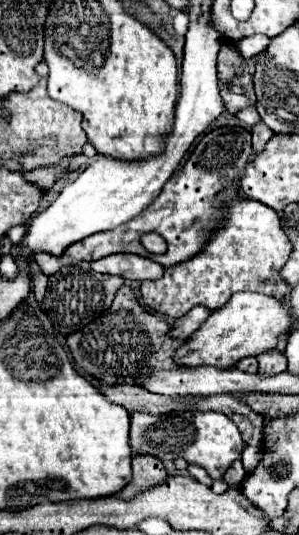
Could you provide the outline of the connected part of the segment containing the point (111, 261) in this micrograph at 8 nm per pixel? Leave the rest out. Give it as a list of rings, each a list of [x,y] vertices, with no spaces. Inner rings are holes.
[[[116,253],[102,257],[90,265],[98,273],[120,275],[132,281],[146,281],[146,279],[160,279],[164,275],[164,267],[154,263],[148,257],[132,255],[132,253]]]

